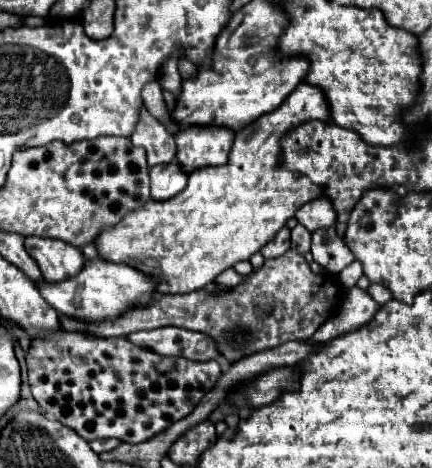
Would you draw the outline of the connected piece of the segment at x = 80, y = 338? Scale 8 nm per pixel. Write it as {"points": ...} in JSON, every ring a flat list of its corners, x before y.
{"points":[[78,332,38,334,26,352,28,382,38,406,84,440,118,438,138,444,186,418,214,386,222,368,216,360,194,362,160,356,120,338,92,338]]}

